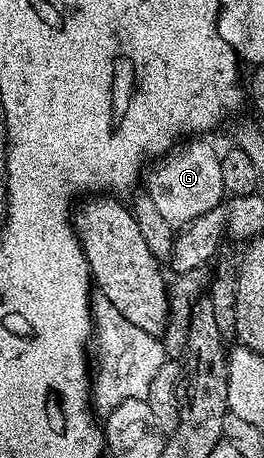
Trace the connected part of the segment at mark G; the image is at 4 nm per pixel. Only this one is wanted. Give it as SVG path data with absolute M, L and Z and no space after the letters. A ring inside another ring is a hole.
M197 136L178 145L168 157L154 165L158 166L153 171L148 171L150 174L147 193L156 205L156 210L174 228L190 226L196 218L203 217L221 205L226 197L221 154L211 143L204 142L205 140L204 137Z

